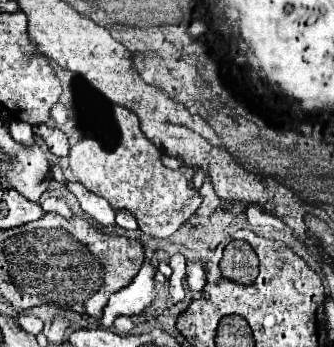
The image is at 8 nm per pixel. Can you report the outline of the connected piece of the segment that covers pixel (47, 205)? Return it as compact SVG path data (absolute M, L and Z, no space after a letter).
M48 197L48 199L40 201L40 205L44 207L44 211L54 211L54 213L60 213L60 215L64 215L64 217L70 217L70 215L72 215L70 209L68 209L60 199L56 199L56 197Z

